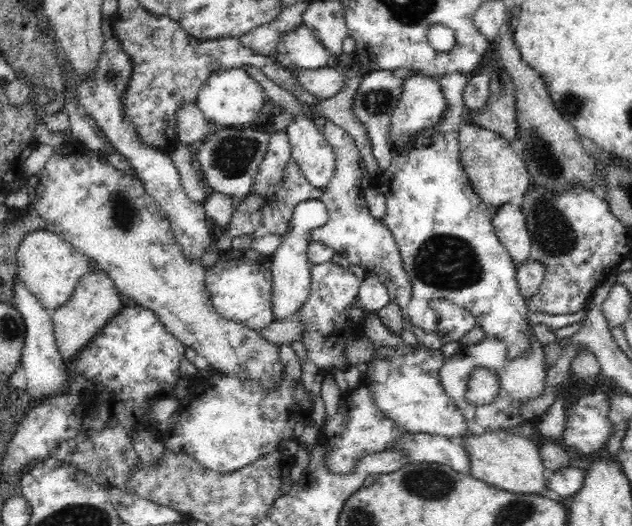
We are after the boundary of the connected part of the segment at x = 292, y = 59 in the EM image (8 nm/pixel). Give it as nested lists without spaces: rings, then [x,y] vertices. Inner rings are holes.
[[[306,25],[294,28],[281,37],[274,59],[284,68],[310,70],[326,67],[330,52]]]

